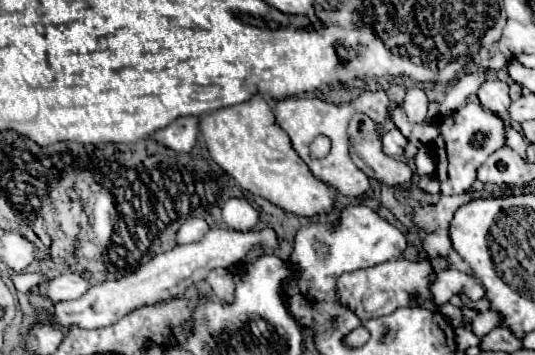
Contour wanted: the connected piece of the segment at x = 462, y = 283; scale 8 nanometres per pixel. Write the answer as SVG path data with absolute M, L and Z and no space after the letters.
M443 269L437 271L437 279L431 285L431 295L435 303L447 303L455 293L465 293L471 301L479 301L485 291L481 285L477 285L469 275L457 271L457 269Z

